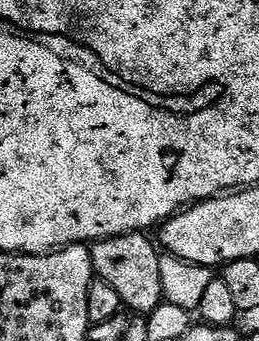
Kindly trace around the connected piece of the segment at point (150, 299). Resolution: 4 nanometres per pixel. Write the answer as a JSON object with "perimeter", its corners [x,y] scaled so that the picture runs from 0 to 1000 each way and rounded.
{"perimeter":[[[564,683],[471,686],[409,698],[363,713],[347,724],[359,786],[378,824],[421,833],[421,845],[452,853],[467,868],[479,900],[537,927],[587,921],[629,883],[629,848],[622,845],[622,754],[602,713],[568,701]]]}

